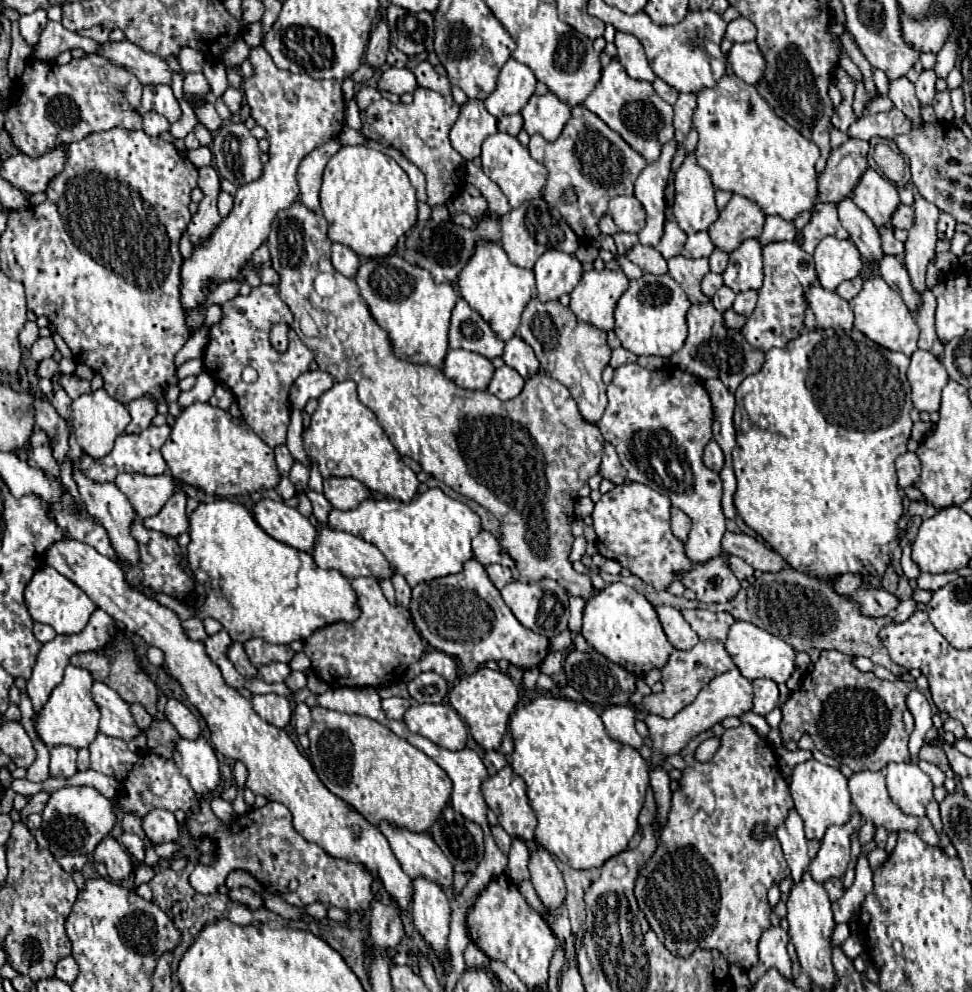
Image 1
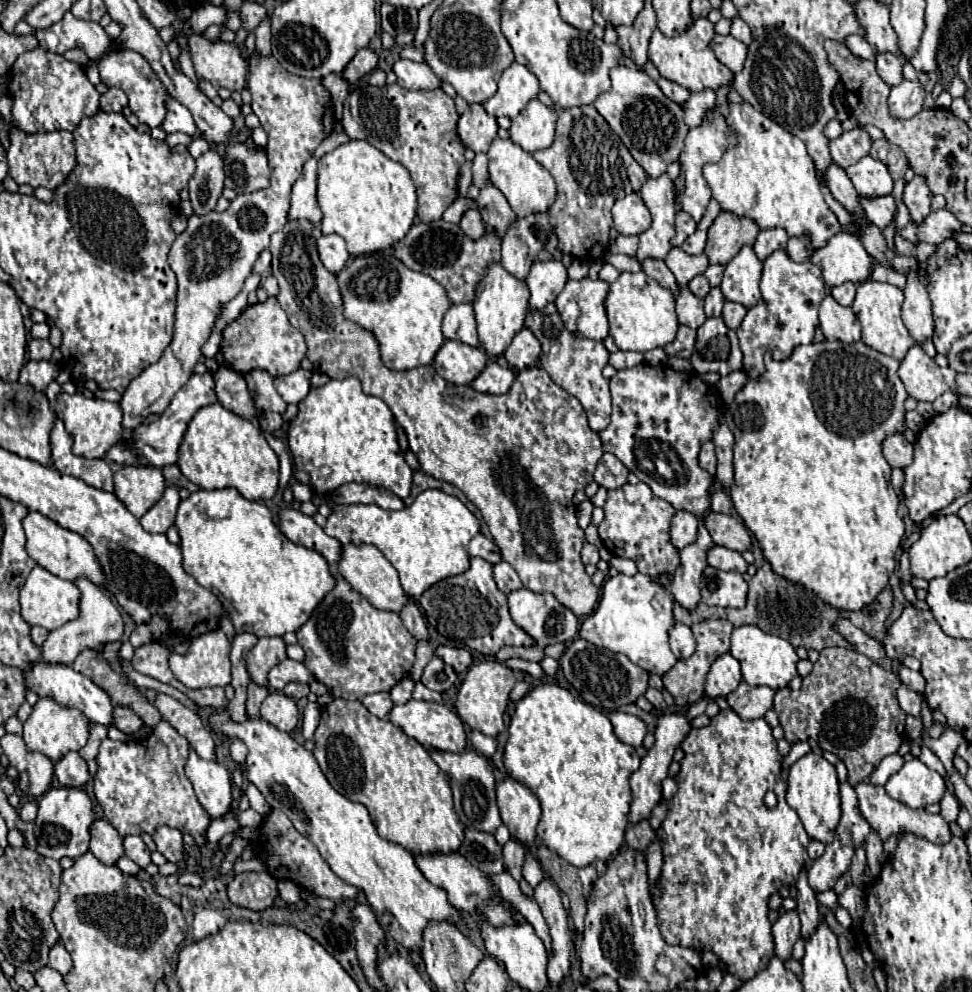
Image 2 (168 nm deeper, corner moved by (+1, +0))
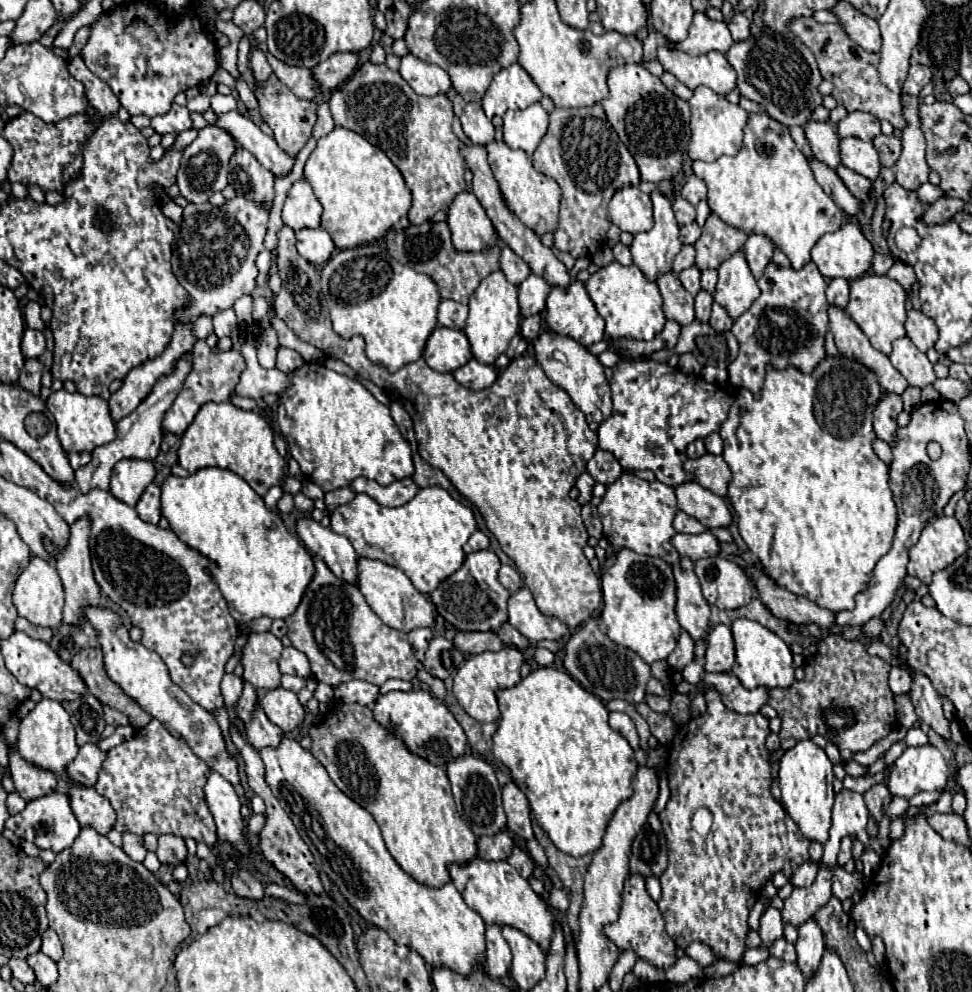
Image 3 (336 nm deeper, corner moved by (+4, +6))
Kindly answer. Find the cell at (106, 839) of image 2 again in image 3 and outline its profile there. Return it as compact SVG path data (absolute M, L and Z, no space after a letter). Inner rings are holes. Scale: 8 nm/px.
M85 786L71 788L69 798L71 798L73 814L77 816L81 828L91 826L99 834L107 836L107 832L115 824L115 810L111 808L109 800L99 796L93 788L85 788Z

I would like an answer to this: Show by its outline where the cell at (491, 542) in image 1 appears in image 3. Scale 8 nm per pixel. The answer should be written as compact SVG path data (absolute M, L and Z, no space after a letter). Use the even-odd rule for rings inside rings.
M473 532L471 534L471 538L467 540L467 548L471 550L471 552L475 552L475 550L487 550L489 548L489 538L483 534L483 532Z

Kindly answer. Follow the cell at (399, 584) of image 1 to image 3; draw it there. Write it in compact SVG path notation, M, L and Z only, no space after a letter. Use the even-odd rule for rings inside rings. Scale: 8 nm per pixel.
M415 628L415 630L411 630L407 636L409 636L409 642L411 642L413 650L415 650L415 656L423 662L425 650L427 650L431 638L433 638L433 630L431 630L431 628Z

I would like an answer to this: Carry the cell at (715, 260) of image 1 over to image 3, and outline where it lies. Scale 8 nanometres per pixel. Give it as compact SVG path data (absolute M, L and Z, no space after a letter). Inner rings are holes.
M709 268L701 272L701 288L707 292L715 292L715 284L717 284L717 270Z

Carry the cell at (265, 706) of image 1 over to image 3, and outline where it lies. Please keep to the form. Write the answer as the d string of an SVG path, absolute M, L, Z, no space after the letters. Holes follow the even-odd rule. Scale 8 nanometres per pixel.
M285 688L267 690L267 694L261 700L261 708L267 714L267 718L283 732L291 732L305 718L305 710L299 704L295 692L289 692Z

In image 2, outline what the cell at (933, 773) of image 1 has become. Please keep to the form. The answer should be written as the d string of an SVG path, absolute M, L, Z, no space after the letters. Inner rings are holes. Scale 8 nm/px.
M922 744L922 754L920 754L920 760L928 766L928 768L932 768L932 770L936 770L936 772L940 772L942 776L946 776L946 770L944 770L944 766L942 766L942 762L938 760L938 756L928 748L928 746L924 746Z

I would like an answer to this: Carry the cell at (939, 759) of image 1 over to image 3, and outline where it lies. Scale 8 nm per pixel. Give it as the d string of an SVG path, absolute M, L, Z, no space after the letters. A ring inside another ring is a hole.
M897 742L897 744L893 744L887 752L885 752L885 760L887 760L887 768L891 768L893 766L893 762L903 754L903 750L907 748L907 744L905 742Z

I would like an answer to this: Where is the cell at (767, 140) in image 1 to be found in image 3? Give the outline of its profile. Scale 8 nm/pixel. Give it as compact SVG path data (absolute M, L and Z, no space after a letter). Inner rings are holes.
M749 114L749 120L747 120L747 126L743 132L745 132L743 148L739 150L737 156L733 156L733 158L721 156L715 162L695 160L693 172L701 180L705 180L705 184L709 188L709 194L707 194L709 208L723 222L727 222L747 234L753 234L753 232L765 234L767 238L771 238L775 242L777 248L781 248L789 256L793 268L803 268L803 264L807 264L811 260L809 252L817 244L817 240L827 232L839 230L845 216L835 206L835 202L823 192L823 188L819 188L807 158L795 146L789 130L783 128L783 124L779 124L777 120L771 120L767 114Z

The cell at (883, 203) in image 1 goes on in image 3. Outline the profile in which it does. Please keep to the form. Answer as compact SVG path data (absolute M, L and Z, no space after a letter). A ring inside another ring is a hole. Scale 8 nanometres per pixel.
M855 138L841 140L841 162L849 170L853 170L869 180L875 180L881 170L879 154L873 148L873 144L863 142L863 140L855 140Z

